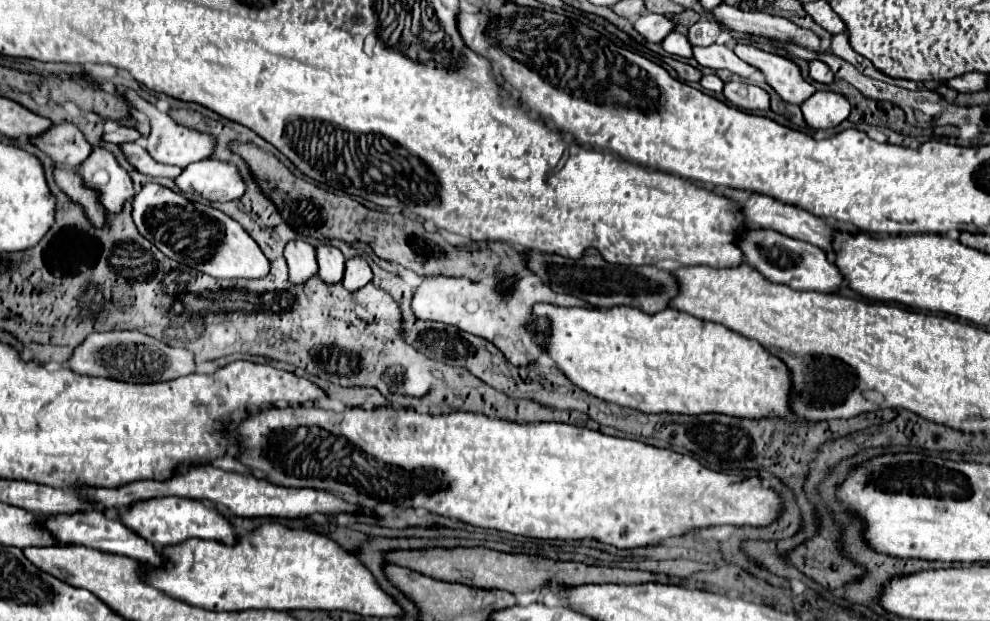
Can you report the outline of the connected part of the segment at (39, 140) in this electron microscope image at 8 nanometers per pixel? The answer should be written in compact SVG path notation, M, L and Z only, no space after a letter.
M55 124L45 134L31 138L31 142L45 154L49 154L55 162L65 164L73 170L79 170L79 166L85 162L93 148L85 140L81 130L73 124Z

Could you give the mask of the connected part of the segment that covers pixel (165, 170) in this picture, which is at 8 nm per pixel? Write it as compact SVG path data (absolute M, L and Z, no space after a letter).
M125 142L125 144L119 144L121 152L125 154L125 158L129 160L129 164L141 172L141 174L147 174L147 176L165 176L165 178L175 178L181 168L179 166L167 166L167 164L159 164L155 162L147 150L143 148L141 142Z

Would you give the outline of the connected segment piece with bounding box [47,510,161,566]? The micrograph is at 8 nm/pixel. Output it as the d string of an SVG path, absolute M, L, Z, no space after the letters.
M87 510L87 512L75 512L75 514L55 514L47 516L47 530L59 538L63 544L81 544L87 548L111 552L111 554L123 554L129 558L135 558L139 562L145 562L149 566L161 566L161 556L155 546L145 542L141 536L125 528L117 518L107 518L101 510Z

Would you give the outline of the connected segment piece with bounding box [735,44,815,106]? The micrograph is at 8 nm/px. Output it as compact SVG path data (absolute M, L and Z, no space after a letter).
M737 44L735 54L747 64L757 66L785 102L801 106L815 92L815 86L801 76L801 68L785 56L765 52L749 44Z

